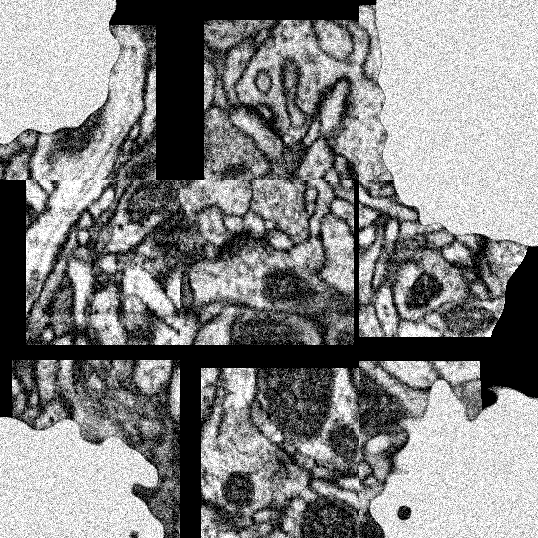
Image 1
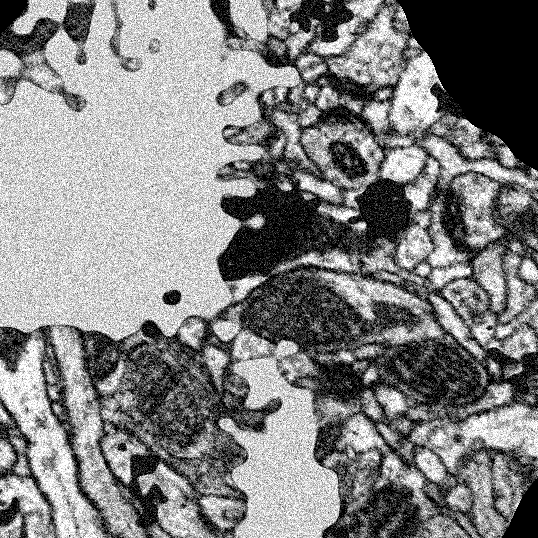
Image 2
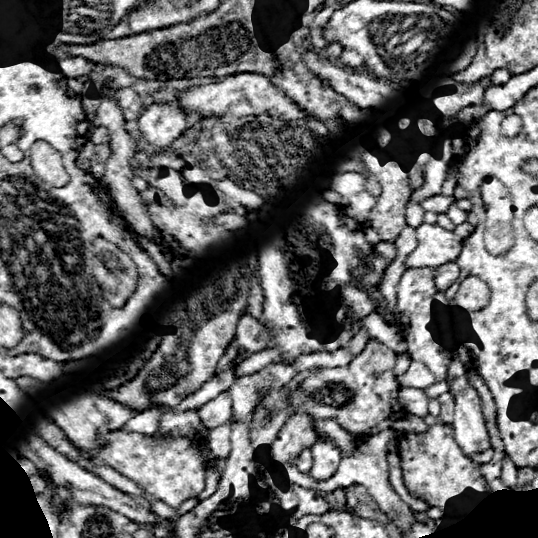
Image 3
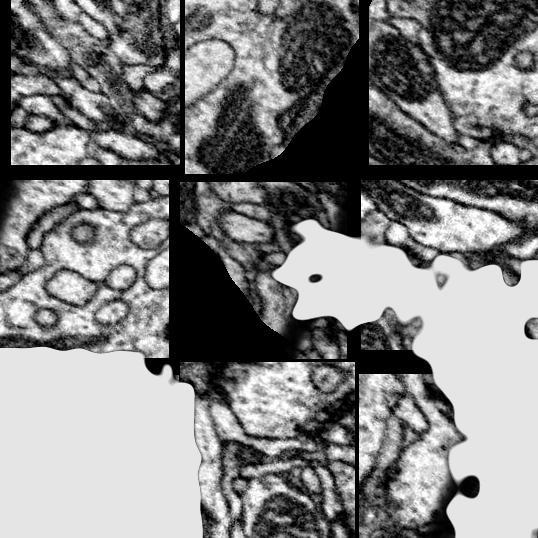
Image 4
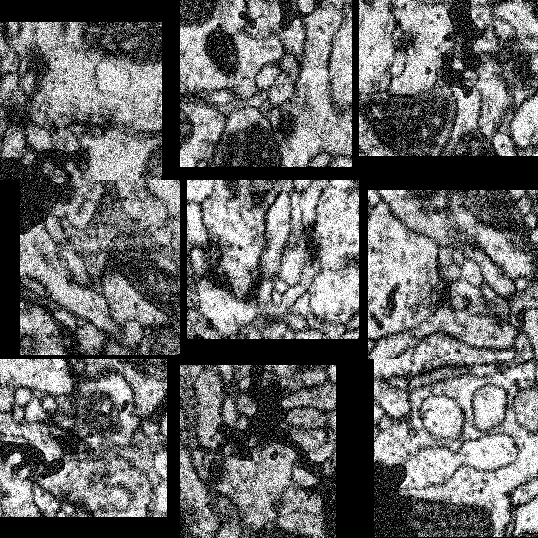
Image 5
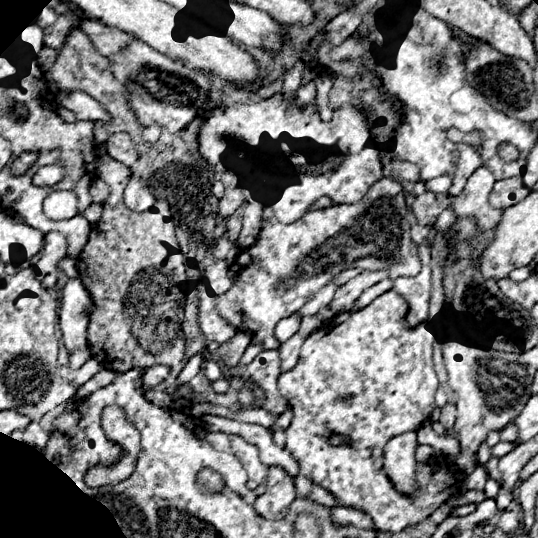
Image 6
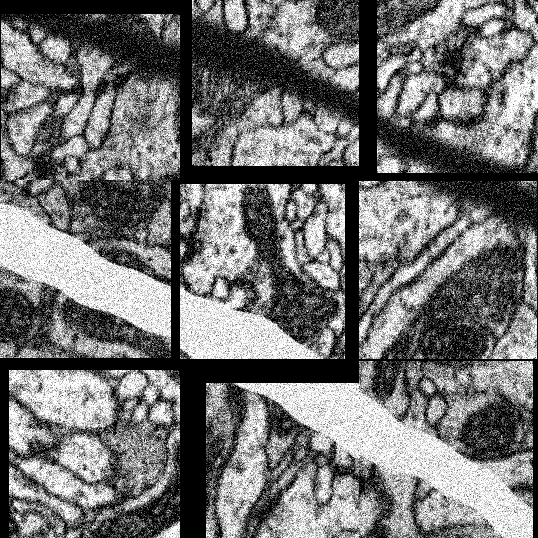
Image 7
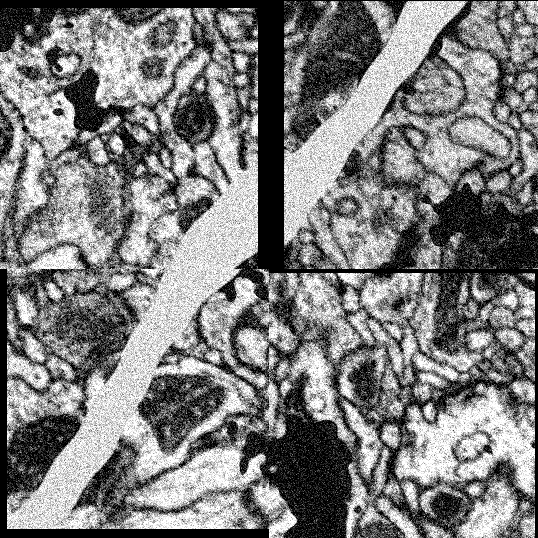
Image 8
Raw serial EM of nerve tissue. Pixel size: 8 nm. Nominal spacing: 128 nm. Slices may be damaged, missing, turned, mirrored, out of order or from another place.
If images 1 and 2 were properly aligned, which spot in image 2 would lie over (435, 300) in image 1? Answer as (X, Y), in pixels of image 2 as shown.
(353, 141)

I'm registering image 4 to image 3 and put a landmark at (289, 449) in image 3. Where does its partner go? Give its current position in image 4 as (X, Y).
(257, 187)

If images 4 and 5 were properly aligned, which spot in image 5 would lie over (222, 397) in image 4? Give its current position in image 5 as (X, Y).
(48, 320)

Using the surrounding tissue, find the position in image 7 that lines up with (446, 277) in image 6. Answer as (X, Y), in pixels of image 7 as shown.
(389, 324)

